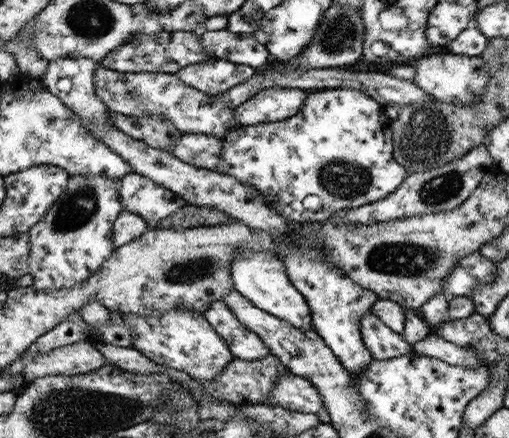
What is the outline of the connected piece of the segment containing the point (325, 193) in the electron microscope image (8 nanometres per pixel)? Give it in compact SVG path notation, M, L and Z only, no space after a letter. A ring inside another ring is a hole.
M352 88L330 89L320 91L309 91L307 100L304 100L304 106L300 113L293 115L291 118L270 122L260 123L250 126L239 126L230 130L223 138L223 151L220 157L220 164L217 165L217 172L222 175L228 175L238 184L244 184L251 188L256 188L260 198L264 198L269 204L272 204L278 213L292 221L312 223L327 221L332 215L338 213L341 209L347 207L357 208L366 204L376 203L377 200L388 197L397 187L404 182L408 176L406 169L394 160L393 156L393 139L391 136L391 119L384 114L385 107L376 102L372 97L368 97L363 91L356 91ZM308 195L316 195L322 201L322 208L316 213L306 213L303 211L301 202Z

